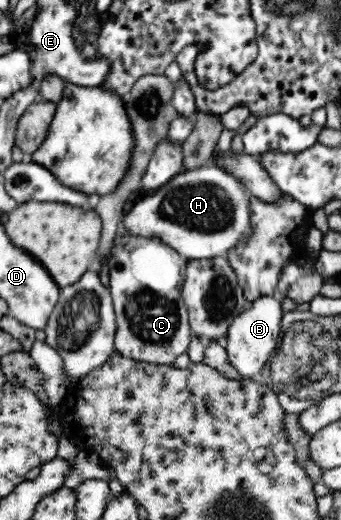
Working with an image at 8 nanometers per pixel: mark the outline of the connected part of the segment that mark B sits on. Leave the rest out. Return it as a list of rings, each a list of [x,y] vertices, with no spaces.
[[[277,295],[253,300],[248,310],[242,311],[232,321],[223,340],[229,363],[243,377],[258,378],[261,370],[275,354],[281,339],[282,302]]]

